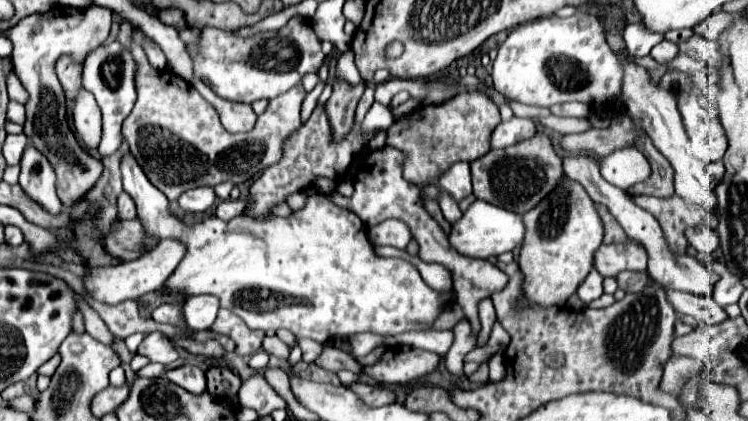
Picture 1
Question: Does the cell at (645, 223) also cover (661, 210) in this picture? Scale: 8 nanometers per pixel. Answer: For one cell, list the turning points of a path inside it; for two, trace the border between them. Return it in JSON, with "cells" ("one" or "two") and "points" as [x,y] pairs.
{"cells":"two","points":[[634,196],[635,203],[641,209],[649,211],[659,221],[669,247],[676,252],[686,252]]}

